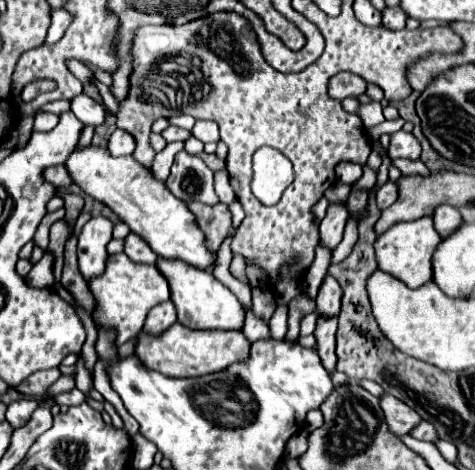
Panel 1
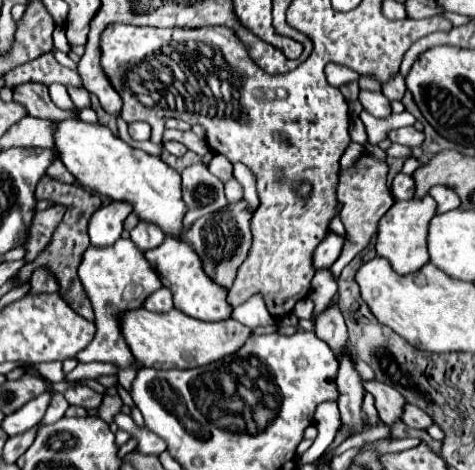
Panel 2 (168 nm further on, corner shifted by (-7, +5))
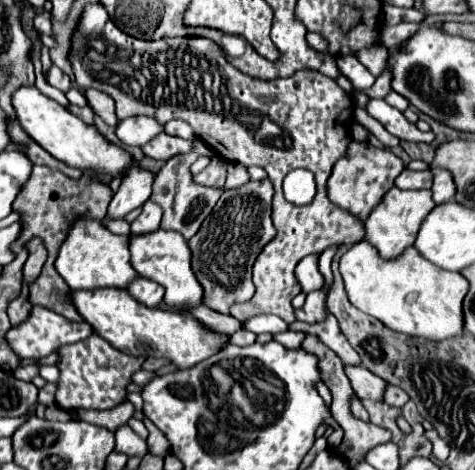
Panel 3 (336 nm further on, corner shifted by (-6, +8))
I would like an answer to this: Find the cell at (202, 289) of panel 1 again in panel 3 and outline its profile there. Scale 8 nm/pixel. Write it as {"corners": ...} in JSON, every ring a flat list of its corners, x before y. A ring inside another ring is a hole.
{"corners":[[158,230,148,232,146,236,130,234,130,264,138,272,138,276,148,278,164,286,164,302,180,308,196,308,202,304,202,286,198,284,192,268,190,268,190,248,188,242,180,236,180,232]]}

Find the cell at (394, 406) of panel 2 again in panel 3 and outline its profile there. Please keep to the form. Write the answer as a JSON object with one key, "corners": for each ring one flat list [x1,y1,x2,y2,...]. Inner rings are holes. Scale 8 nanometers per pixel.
{"corners":[[344,366,344,372,350,380,350,386,354,390,354,394,364,400,382,400,386,382,378,376,374,376,370,370,366,370,364,366]]}

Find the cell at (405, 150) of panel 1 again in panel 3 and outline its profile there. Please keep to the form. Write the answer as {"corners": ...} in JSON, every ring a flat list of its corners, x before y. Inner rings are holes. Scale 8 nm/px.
{"corners":[[370,98,366,104,366,112,372,118,376,118,390,134,398,136,400,140,412,140,412,142,432,142,434,140,434,132,420,132,412,122,404,118,400,110,392,108,384,100]]}

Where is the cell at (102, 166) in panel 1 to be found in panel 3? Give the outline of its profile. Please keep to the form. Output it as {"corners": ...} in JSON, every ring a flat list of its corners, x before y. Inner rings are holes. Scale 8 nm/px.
{"corners":[[22,86,12,94,12,106,18,118,18,124,22,124,22,130,34,138,46,152,56,156,58,160,66,162,68,166,82,168,82,170,94,170,98,174,120,174,124,176,126,170,132,166,132,158,122,148,110,144,96,128,82,124,70,110,60,106,56,100,44,96,36,86]]}

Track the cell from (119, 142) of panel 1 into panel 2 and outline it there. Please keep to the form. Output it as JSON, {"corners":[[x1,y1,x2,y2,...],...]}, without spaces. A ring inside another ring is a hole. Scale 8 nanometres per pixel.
{"corners":[[131,123,129,125,129,135,131,135,131,139,135,139,135,141,145,141,145,139,149,139,149,135,151,135,151,129,149,129,149,125,147,123]]}

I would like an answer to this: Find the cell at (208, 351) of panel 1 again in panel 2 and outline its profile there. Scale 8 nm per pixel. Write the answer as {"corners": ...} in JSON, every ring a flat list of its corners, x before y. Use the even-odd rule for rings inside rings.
{"corners":[[147,309,127,311,123,315,123,337,133,353,133,357,145,365,155,369,193,369,201,365,209,365,213,361,223,359,225,355,231,355,243,347,243,343,251,337,251,327,227,319,217,323,197,321,189,315,183,315,177,309,171,309,169,313,149,313]]}

